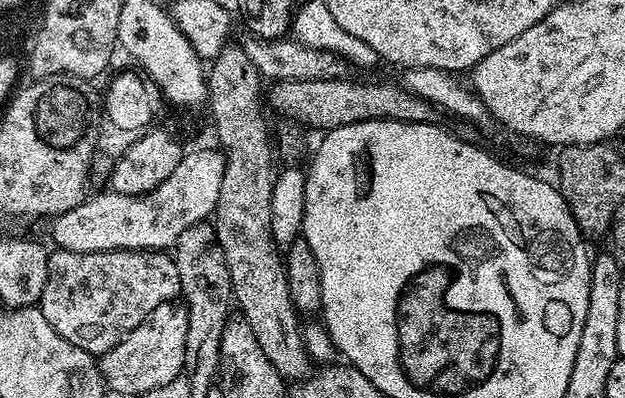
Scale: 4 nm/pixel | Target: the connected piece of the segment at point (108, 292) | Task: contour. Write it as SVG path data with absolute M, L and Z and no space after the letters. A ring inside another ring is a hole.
M55 248L47 255L47 279L37 305L45 320L49 320L69 344L77 344L77 348L85 348L85 352L102 356L117 345L124 334L161 308L161 304L174 303L179 297L177 264L170 253L161 250L102 250L86 254Z

